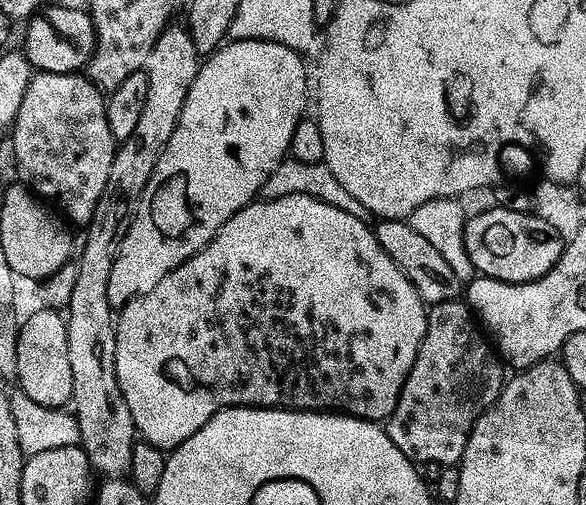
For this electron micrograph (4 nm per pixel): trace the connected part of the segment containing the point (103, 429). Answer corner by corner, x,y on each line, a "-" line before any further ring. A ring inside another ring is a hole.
171,25
156,41
144,68
148,79
148,101
144,104
144,113
140,113
140,125
136,125
136,133
128,137
119,146
118,156
114,158
112,173
108,176
108,185
104,188
100,205
96,205
96,213
85,228
86,244
82,247
82,256
76,259
76,289
72,289
72,301
66,319
69,360
73,370
72,414
80,429
81,448
90,458
90,466
99,476
107,480
121,479
129,476
132,465
132,453
136,442
136,428
132,421
132,409
128,409
128,401
124,401
124,393
120,389
120,381
116,377
116,341
118,340
118,324
115,308
108,301
108,281
112,281
112,269
116,265
116,257
132,229
134,219
138,216
138,204
148,189
148,181
152,181
152,173
168,145
172,141
172,133
176,133
176,125
180,121
180,113
184,109
184,101
188,101
188,93
198,76
200,54
193,37
185,26

